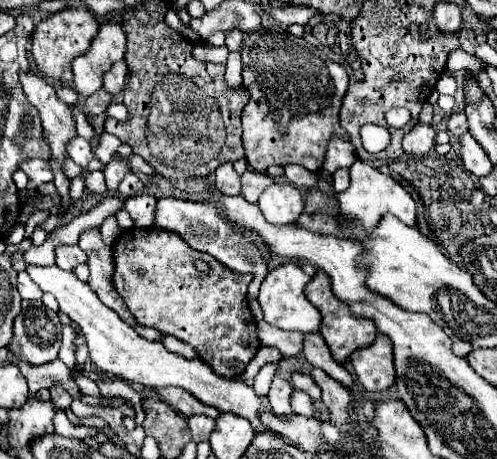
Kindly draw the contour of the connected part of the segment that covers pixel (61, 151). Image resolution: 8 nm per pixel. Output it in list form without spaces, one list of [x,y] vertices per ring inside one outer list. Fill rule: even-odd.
[[[23,73],[21,85],[23,85],[23,91],[25,91],[29,103],[35,105],[39,111],[51,155],[57,161],[59,169],[63,171],[63,163],[69,155],[67,145],[71,139],[77,137],[73,109],[71,109],[71,105],[57,99],[53,85],[49,85],[45,79],[41,79],[33,73],[29,73],[29,75]]]

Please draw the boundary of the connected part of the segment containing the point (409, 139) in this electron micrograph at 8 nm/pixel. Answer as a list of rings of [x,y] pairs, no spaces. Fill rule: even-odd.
[[[417,123],[405,137],[403,137],[403,151],[409,155],[425,155],[435,143],[435,131],[431,125]]]

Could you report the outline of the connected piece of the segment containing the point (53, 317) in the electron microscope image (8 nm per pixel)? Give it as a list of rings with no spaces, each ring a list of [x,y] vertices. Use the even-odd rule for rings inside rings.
[[[23,301],[23,309],[13,325],[13,341],[9,345],[11,353],[29,365],[45,365],[57,359],[61,347],[61,323],[55,311],[47,309],[41,301]]]

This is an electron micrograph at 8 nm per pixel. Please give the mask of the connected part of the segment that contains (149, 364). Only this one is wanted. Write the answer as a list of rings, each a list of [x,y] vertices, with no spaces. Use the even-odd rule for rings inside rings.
[[[27,265],[27,273],[41,287],[41,291],[51,293],[57,299],[59,309],[63,313],[67,313],[71,317],[71,321],[83,329],[91,363],[99,371],[111,373],[129,383],[141,383],[145,387],[153,387],[153,389],[161,389],[161,387],[169,387],[169,385],[181,387],[181,389],[189,391],[193,397],[197,397],[199,401],[203,401],[205,405],[219,409],[221,413],[233,413],[233,415],[245,417],[257,433],[269,431],[263,425],[263,421],[259,419],[261,411],[271,411],[269,399],[259,397],[255,393],[255,389],[249,387],[245,381],[219,377],[213,373],[213,369],[207,363],[199,361],[199,357],[185,359],[183,355],[167,351],[161,341],[147,341],[147,339],[139,337],[113,309],[103,305],[101,299],[97,297],[97,293],[87,283],[81,283],[75,277],[75,273],[67,273],[59,267],[37,267],[37,265]]]

